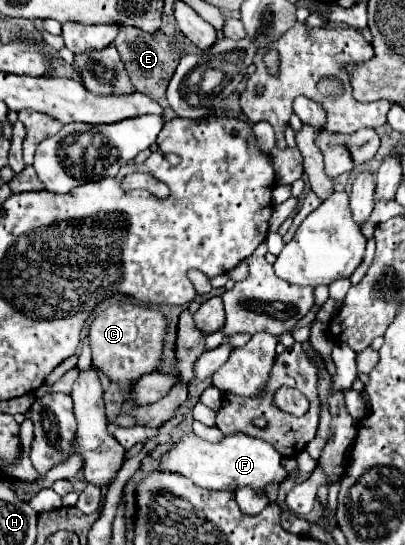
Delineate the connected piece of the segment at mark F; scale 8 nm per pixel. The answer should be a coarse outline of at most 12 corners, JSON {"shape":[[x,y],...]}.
{"shape":[[186,432],[160,468],[196,486],[266,488],[288,472],[264,440]]}

